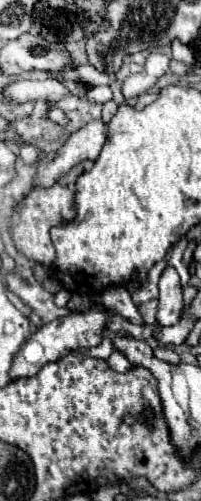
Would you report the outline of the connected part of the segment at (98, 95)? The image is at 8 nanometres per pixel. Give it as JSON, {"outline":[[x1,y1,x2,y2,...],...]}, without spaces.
{"outline":[[89,87,85,99,89,103,107,103,111,99,111,87]]}

